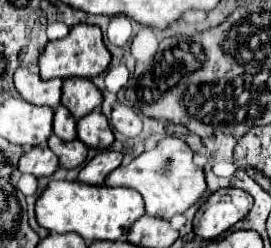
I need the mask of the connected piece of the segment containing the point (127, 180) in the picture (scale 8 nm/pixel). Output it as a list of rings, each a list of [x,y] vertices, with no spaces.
[[[165,137],[151,151],[145,151],[135,157],[129,165],[117,167],[107,175],[105,185],[137,189],[145,199],[145,211],[161,219],[171,219],[173,215],[185,213],[203,197],[207,189],[203,169],[193,163],[193,151],[183,139],[177,137]]]

